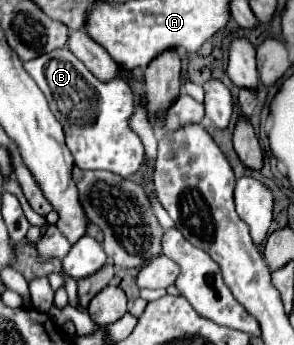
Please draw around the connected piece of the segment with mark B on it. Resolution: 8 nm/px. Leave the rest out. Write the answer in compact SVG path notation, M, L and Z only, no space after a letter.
M67 48L25 62L25 70L37 82L49 100L51 112L61 122L75 166L83 170L107 170L121 178L129 178L139 170L145 152L139 136L127 124L135 106L129 84L121 78L109 82L99 80Z

